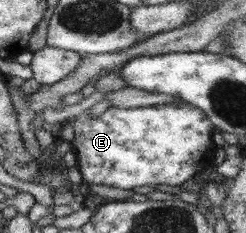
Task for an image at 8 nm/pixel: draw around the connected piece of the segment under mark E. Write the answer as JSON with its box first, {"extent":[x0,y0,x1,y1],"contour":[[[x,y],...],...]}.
{"extent":[70,101,218,189],"contour":[[[181,101],[165,103],[155,107],[129,108],[127,111],[113,107],[97,118],[85,110],[73,117],[70,123],[74,129],[71,151],[75,154],[75,177],[82,177],[95,185],[109,185],[119,189],[135,189],[143,185],[183,185],[197,173],[213,168],[218,147],[214,143],[215,127],[202,109]]]}

